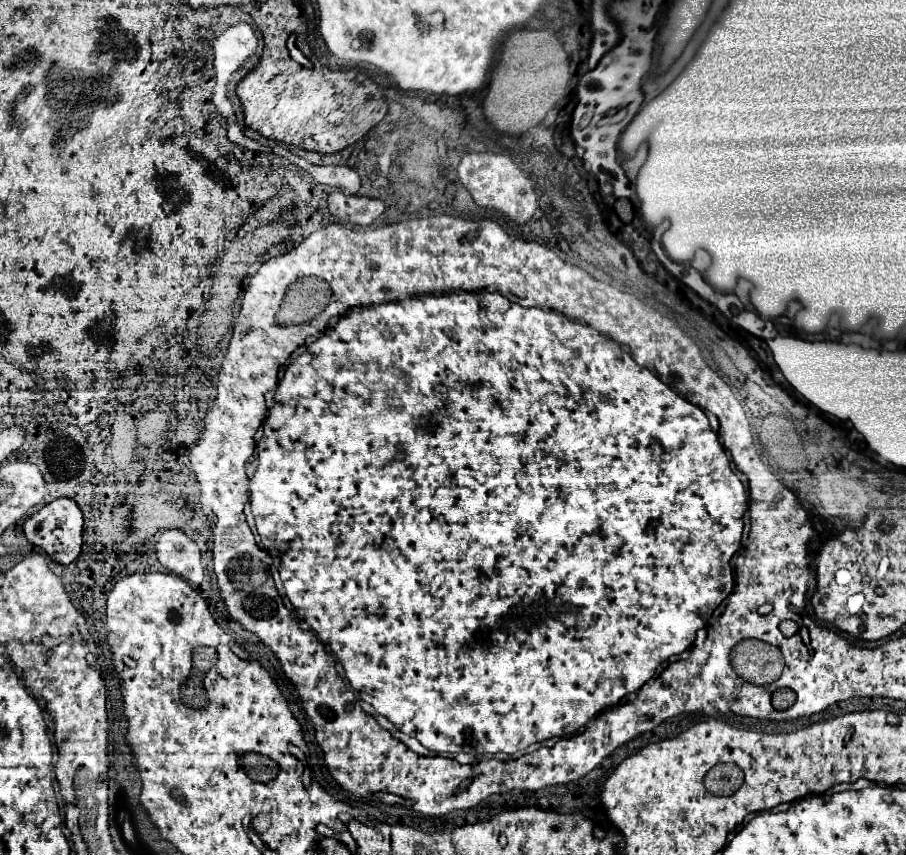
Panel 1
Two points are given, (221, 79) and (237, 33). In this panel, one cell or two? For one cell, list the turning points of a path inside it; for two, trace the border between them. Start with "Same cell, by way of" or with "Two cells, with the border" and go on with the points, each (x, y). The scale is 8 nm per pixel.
Same cell, by way of (230, 54)

